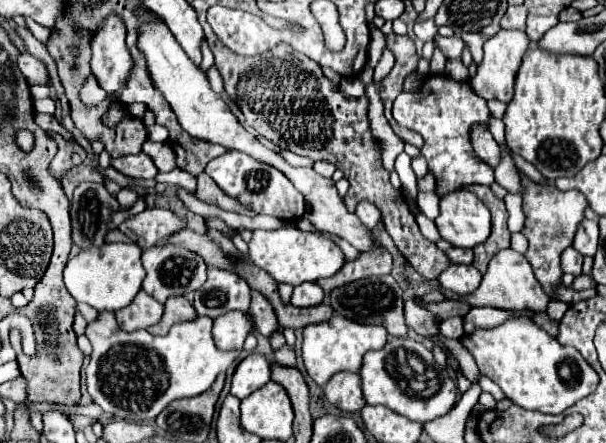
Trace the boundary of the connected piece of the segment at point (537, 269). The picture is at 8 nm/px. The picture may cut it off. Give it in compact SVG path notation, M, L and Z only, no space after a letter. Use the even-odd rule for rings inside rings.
M518 171L518 173L522 179L522 199L524 199L522 211L526 215L522 233L530 241L530 247L524 253L524 257L532 265L534 275L540 281L546 295L550 299L556 299L556 289L562 285L560 257L566 247L572 245L574 233L576 233L580 221L584 219L584 209L588 207L588 203L586 203L586 197L582 197L582 193L578 193L578 191L560 191L552 183L538 185L532 179L528 179L522 171Z

